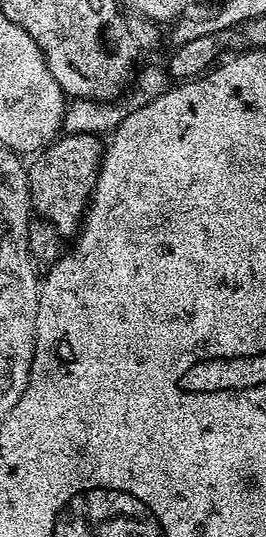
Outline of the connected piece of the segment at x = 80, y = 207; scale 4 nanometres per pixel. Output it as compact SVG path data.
M62 134L53 140L48 147L44 148L36 156L37 159L27 167L29 177L29 201L32 210L40 218L51 224L61 237L76 236L81 230L85 212L89 210L89 201L93 193L93 186L97 183L97 174L101 172L101 161L103 158L103 143L96 134Z

